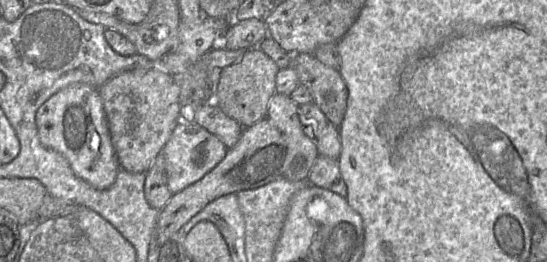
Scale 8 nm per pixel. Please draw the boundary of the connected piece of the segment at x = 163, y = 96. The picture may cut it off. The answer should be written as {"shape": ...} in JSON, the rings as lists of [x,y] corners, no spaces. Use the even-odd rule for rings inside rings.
{"shape":[[[160,67],[123,72],[98,88],[116,157],[121,169],[146,173],[181,121],[180,89]]]}

